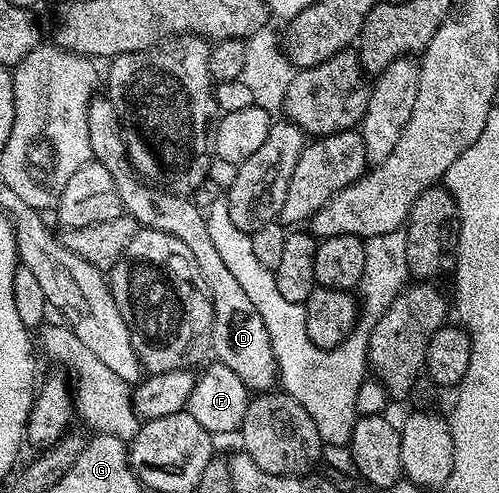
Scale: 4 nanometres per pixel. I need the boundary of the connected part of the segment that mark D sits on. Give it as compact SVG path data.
M97 95L90 100L87 139L91 139L92 160L100 161L103 167L107 167L107 171L111 171L111 179L115 179L122 210L128 216L134 217L138 226L167 231L167 235L183 239L191 255L195 255L195 263L199 263L199 271L213 304L212 356L217 356L214 358L220 364L231 367L231 371L235 371L235 375L239 375L239 379L243 379L243 383L251 391L272 390L279 381L279 359L273 353L271 337L267 335L267 323L263 323L263 315L255 311L255 303L251 303L247 291L239 287L235 275L231 275L223 258L219 256L219 250L213 246L202 207L189 197L168 193L163 188L142 181L133 172L129 156L125 154L123 126L117 120L117 112L108 96Z

